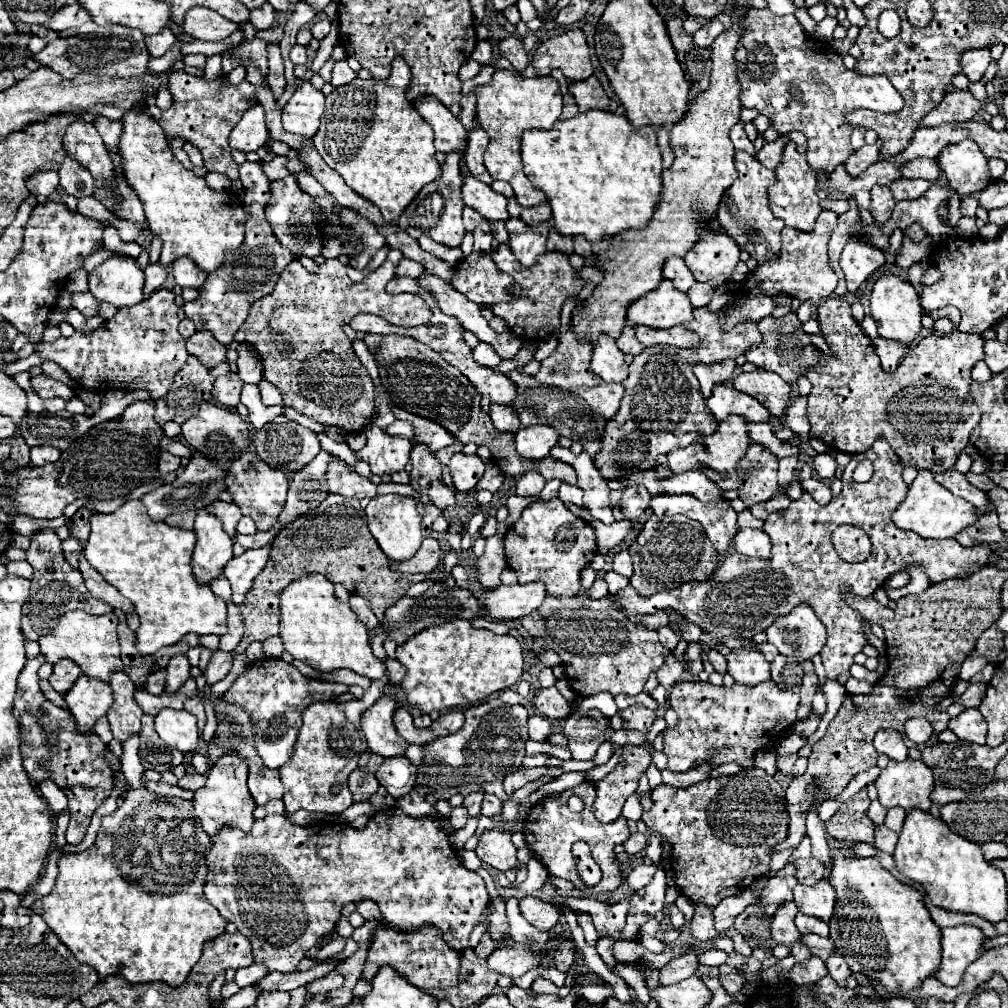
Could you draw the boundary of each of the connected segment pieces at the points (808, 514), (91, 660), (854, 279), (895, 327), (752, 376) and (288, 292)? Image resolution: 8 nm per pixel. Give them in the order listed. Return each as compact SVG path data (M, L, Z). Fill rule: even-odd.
M876 441L868 451L852 455L852 461L846 465L842 475L842 493L828 505L820 505L808 493L804 493L800 499L792 501L788 509L772 513L764 521L764 531L772 539L770 559L752 559L732 553L722 559L720 567L708 577L708 581L688 581L682 587L660 591L652 597L640 597L628 585L618 593L624 613L648 615L658 609L674 609L688 621L696 623L702 631L722 639L730 635L750 637L752 633L764 631L778 615L786 615L794 605L806 601L812 605L828 631L826 645L820 653L826 675L828 679L838 679L842 673L850 671L850 665L854 663L852 657L866 645L860 615L846 605L844 587L848 593L872 595L888 577L914 567L924 567L930 583L940 583L952 577L970 577L988 563L992 553L988 543L964 547L956 539L924 539L916 533L898 529L892 521L892 513L903 502L908 491L902 471L904 465L892 447L886 441ZM864 459L874 461L874 475L868 483L856 483L852 479L852 471ZM842 523L852 523L868 531L872 539L868 561L846 563L838 557L832 545L832 533Z
M68 611L60 619L60 623L52 629L52 633L40 637L38 645L50 663L56 663L60 659L70 659L82 669L86 677L98 681L110 681L112 673L122 671L116 627L118 627L118 617L114 613L88 615L84 611Z
M848 241L842 251L840 267L846 275L848 291L854 293L878 267L882 267L884 251L876 249L874 245L864 245L864 241Z
M882 275L880 279L874 281L874 289L870 295L870 313L878 323L878 335L884 339L912 343L912 339L918 335L922 327L920 325L922 309L920 309L918 293L908 281L900 279L898 275Z
M752 371L752 373L740 373L734 379L734 389L752 395L762 405L768 407L768 411L776 417L782 417L788 403L790 403L790 391L792 387L776 377L776 373L768 371Z
M390 249L386 261L372 271L366 279L360 283L352 283L352 279L346 273L346 265L338 259L326 259L326 263L320 267L318 273L310 273L300 261L292 261L276 281L276 287L272 293L264 295L260 301L256 301L248 313L248 319L244 325L236 331L234 341L248 341L254 345L262 359L262 371L264 379L274 383L284 399L284 405L294 407L298 413L322 423L322 425L336 425L344 431L362 431L374 415L374 383L368 377L366 369L358 361L358 357L352 351L350 339L344 335L342 325L350 323L350 319L358 313L372 313L385 318L389 323L404 326L418 327L426 325L430 319L430 307L426 301L416 293L398 293L388 295L384 291L386 283L394 277L398 263L404 259L404 255L398 249Z

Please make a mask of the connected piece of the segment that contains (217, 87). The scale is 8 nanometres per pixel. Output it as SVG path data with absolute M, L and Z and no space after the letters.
M174 71L174 75L170 75L170 91L174 95L174 105L158 119L166 133L166 139L184 139L186 143L192 143L204 153L204 165L208 171L218 171L232 181L238 179L238 165L230 155L228 135L238 123L242 111L252 105L254 97L246 99L244 95L240 95L226 81L226 77L218 77L216 81L206 83L204 79L186 75L184 71Z

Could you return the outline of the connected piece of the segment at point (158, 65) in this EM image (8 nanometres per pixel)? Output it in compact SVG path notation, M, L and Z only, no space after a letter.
M176 41L176 45L164 57L152 57L150 55L150 59L148 59L148 71L150 73L168 71L178 59L182 59L182 55L180 55L180 41Z

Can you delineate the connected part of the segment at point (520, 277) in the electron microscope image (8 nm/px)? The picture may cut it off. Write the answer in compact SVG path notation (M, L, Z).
M500 245L498 251L492 255L496 267L500 271L508 273L514 277L514 281L522 287L522 299L520 301L510 301L510 303L498 303L492 307L496 317L502 317L508 327L512 329L514 335L520 339L530 339L530 341L542 341L548 335L554 335L554 331L560 329L560 309L562 305L580 293L584 285L588 283L586 279L578 277L578 271L570 265L570 259L566 253L544 253L532 267L520 267L520 263L514 259L514 253L510 251L508 245Z

